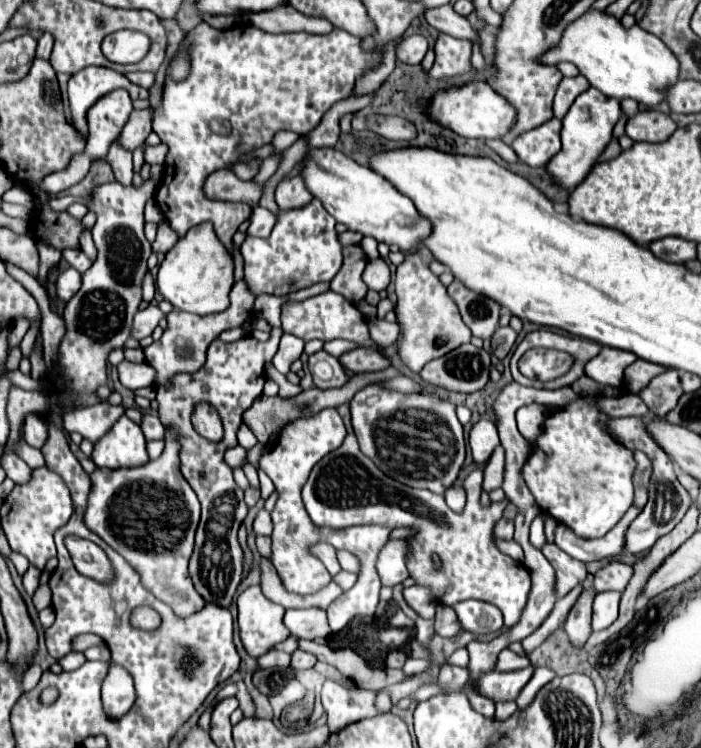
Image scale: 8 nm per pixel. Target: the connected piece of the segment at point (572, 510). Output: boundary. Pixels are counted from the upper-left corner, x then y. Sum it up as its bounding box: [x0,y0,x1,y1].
[521,396,637,538]

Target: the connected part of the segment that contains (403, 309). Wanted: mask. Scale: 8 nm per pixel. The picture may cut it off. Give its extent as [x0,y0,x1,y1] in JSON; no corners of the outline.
[395,246,471,372]

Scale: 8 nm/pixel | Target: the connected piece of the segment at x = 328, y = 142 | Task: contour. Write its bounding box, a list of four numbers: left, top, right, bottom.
[305,92,375,148]

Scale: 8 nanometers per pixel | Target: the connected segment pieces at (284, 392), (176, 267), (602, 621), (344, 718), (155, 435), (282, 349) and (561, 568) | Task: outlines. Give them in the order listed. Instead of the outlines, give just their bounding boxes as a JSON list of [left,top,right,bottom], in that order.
[[267,364,301,396],[157,222,233,316],[591,592,621,632],[321,680,381,732],[141,414,165,440],[273,334,305,374],[543,542,587,596]]

